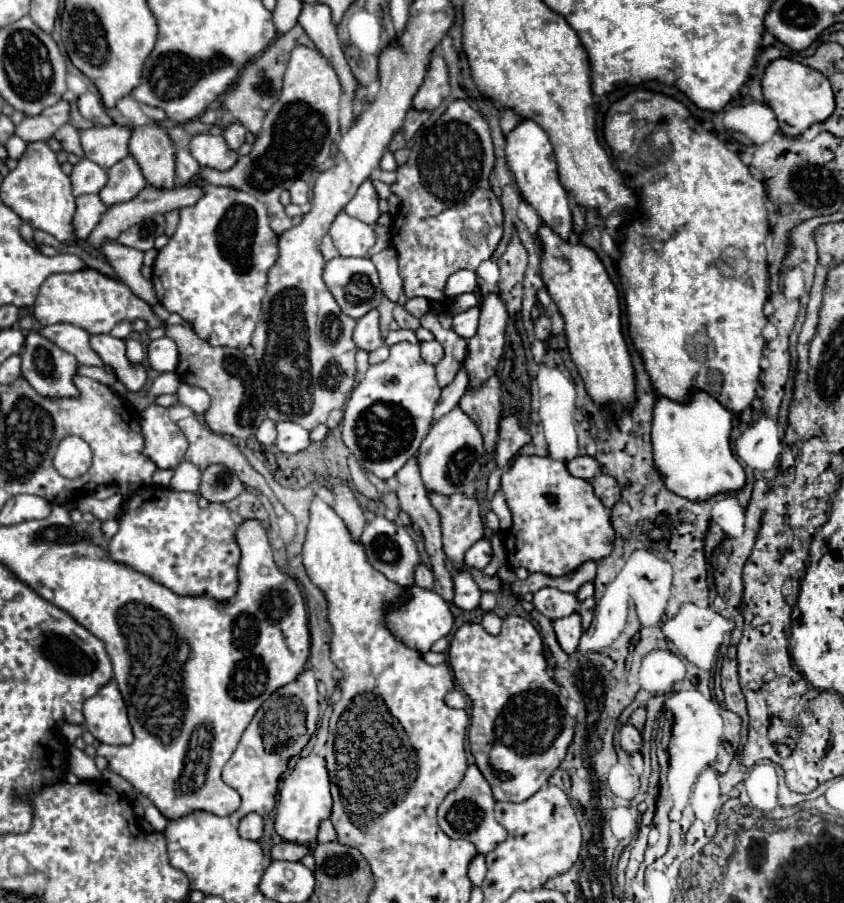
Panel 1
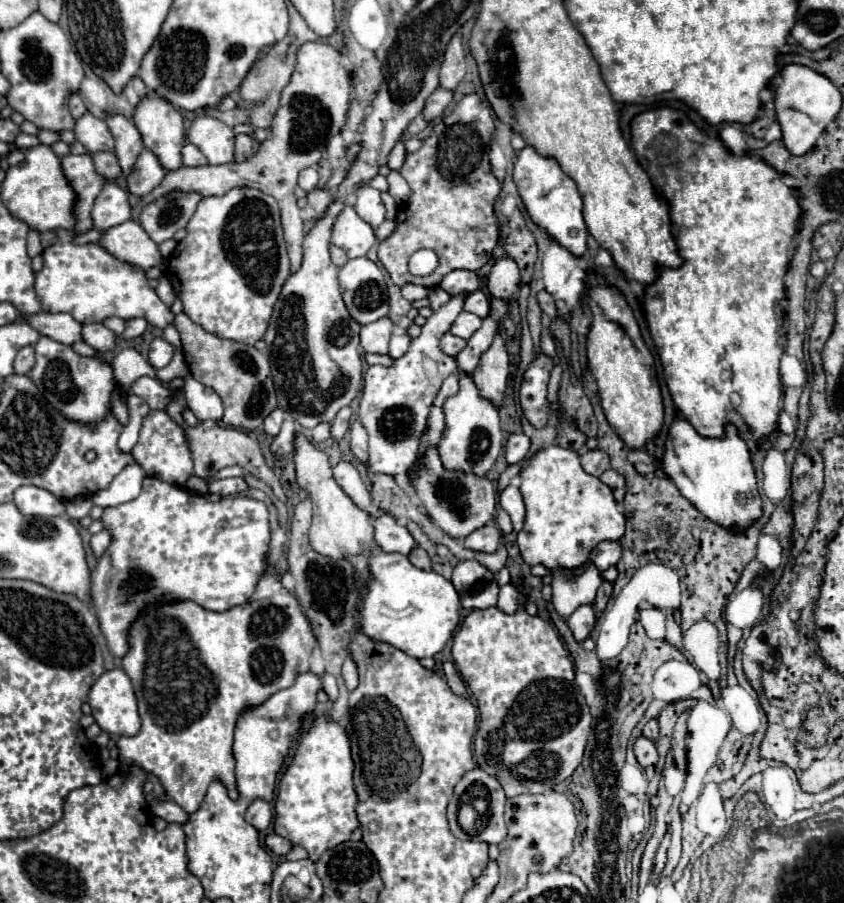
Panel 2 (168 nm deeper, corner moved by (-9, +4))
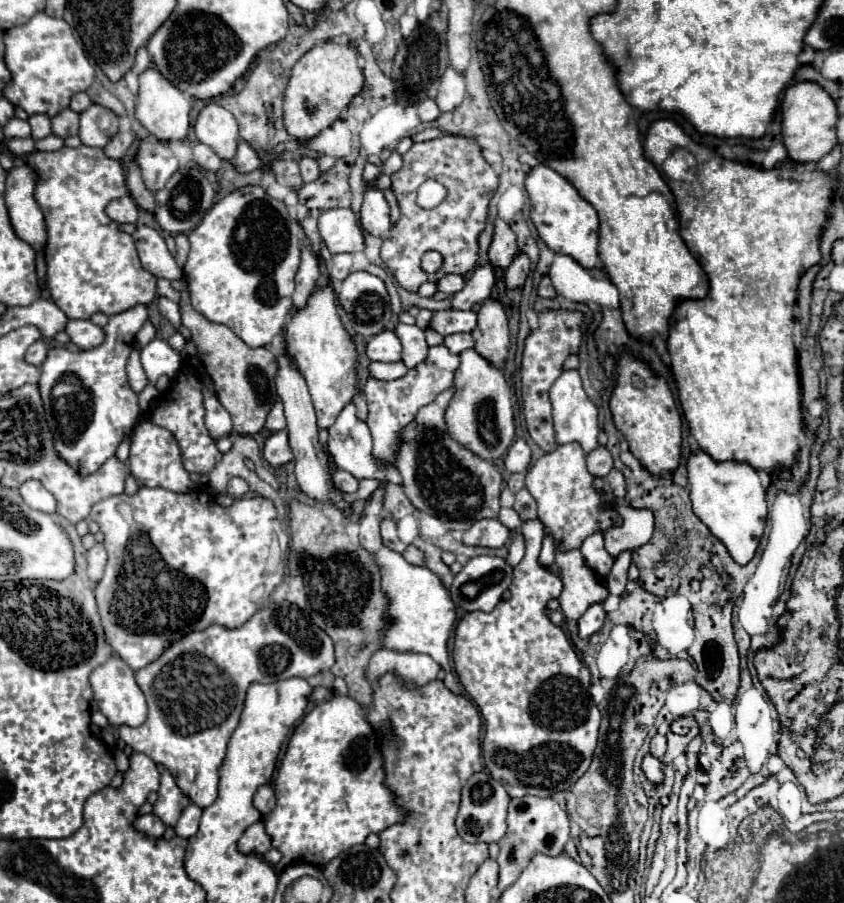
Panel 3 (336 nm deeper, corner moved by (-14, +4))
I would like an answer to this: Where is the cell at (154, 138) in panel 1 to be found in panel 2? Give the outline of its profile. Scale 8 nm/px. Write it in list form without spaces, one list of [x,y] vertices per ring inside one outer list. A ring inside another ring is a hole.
[[[147,94],[141,98],[141,102],[135,108],[135,116],[133,122],[137,126],[137,130],[143,136],[143,144],[157,154],[159,162],[167,168],[167,170],[177,170],[181,168],[181,148],[185,144],[185,128],[183,128],[183,118],[181,112],[165,98],[161,96],[153,96]]]

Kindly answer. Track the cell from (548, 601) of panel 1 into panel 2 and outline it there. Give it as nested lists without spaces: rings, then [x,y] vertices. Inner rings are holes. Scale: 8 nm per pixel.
[[[591,562],[583,564],[581,574],[573,574],[569,568],[553,568],[551,574],[553,606],[561,618],[569,618],[583,604],[593,604],[597,588],[603,582],[601,572]]]

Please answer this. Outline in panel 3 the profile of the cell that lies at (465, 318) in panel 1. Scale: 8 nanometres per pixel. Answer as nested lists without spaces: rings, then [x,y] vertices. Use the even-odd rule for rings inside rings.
[[[442,310],[434,312],[430,328],[440,332],[442,336],[456,334],[456,332],[472,332],[476,326],[476,312],[472,310]]]

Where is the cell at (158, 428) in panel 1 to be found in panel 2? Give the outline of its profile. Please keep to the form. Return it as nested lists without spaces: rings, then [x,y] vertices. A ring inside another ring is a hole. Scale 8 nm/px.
[[[151,410],[143,418],[143,424],[139,430],[139,442],[133,446],[131,456],[145,470],[147,476],[159,478],[173,486],[185,486],[185,482],[193,476],[193,460],[185,438],[185,428],[175,424],[165,410]]]

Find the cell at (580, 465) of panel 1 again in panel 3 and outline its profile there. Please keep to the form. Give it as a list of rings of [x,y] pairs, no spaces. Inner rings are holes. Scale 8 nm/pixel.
[[[598,446],[596,450],[592,450],[586,458],[586,464],[588,464],[588,472],[594,476],[600,476],[600,478],[604,478],[614,468],[612,456],[604,446]]]

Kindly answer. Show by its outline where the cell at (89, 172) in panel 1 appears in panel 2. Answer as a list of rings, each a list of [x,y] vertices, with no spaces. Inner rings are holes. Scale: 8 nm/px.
[[[97,152],[93,154],[93,162],[97,172],[105,176],[107,180],[115,180],[117,176],[121,176],[121,168],[119,168],[115,152]]]

